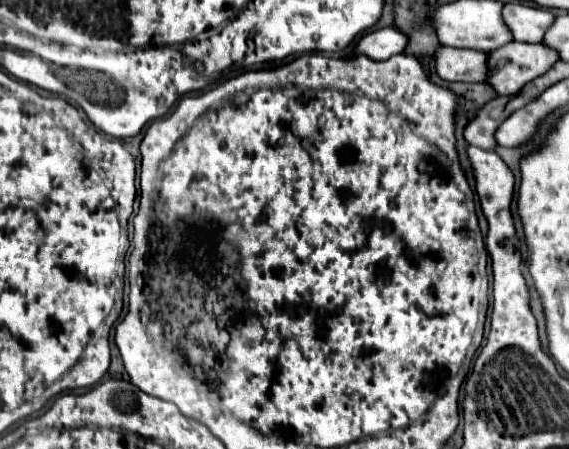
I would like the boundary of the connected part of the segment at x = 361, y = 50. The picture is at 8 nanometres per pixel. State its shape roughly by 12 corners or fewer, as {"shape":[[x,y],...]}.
{"shape":[[394,27],[366,33],[350,57],[384,61],[406,47]]}

